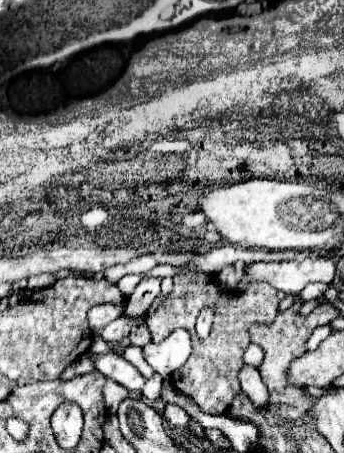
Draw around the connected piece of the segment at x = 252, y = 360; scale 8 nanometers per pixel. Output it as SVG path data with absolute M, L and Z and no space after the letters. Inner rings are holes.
M251 344L251 346L245 350L245 354L243 354L243 362L245 362L245 364L259 366L261 360L263 360L263 350L261 350L259 346L255 346L255 344Z

